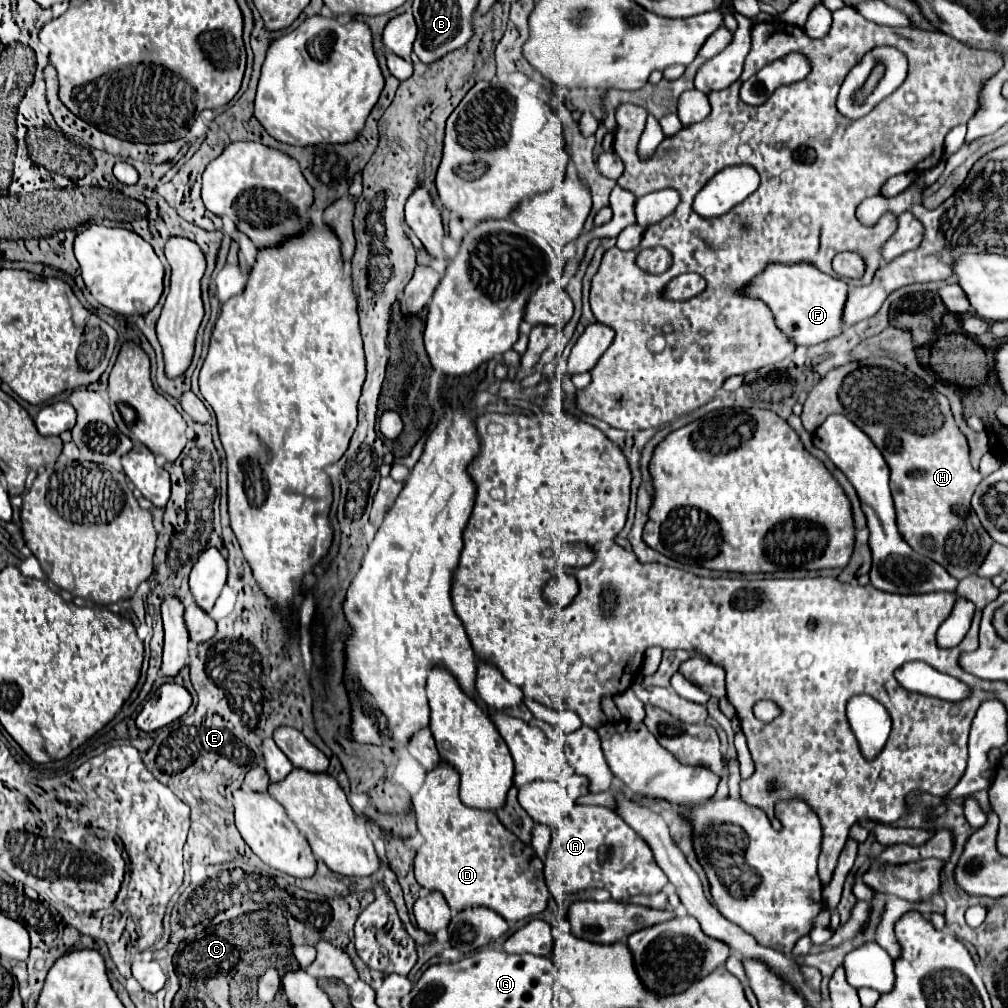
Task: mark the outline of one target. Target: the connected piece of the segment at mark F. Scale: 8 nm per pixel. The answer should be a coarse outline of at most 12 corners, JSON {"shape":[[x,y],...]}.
{"shape":[[770,264],[748,294],[798,346],[844,332],[848,284]]}

